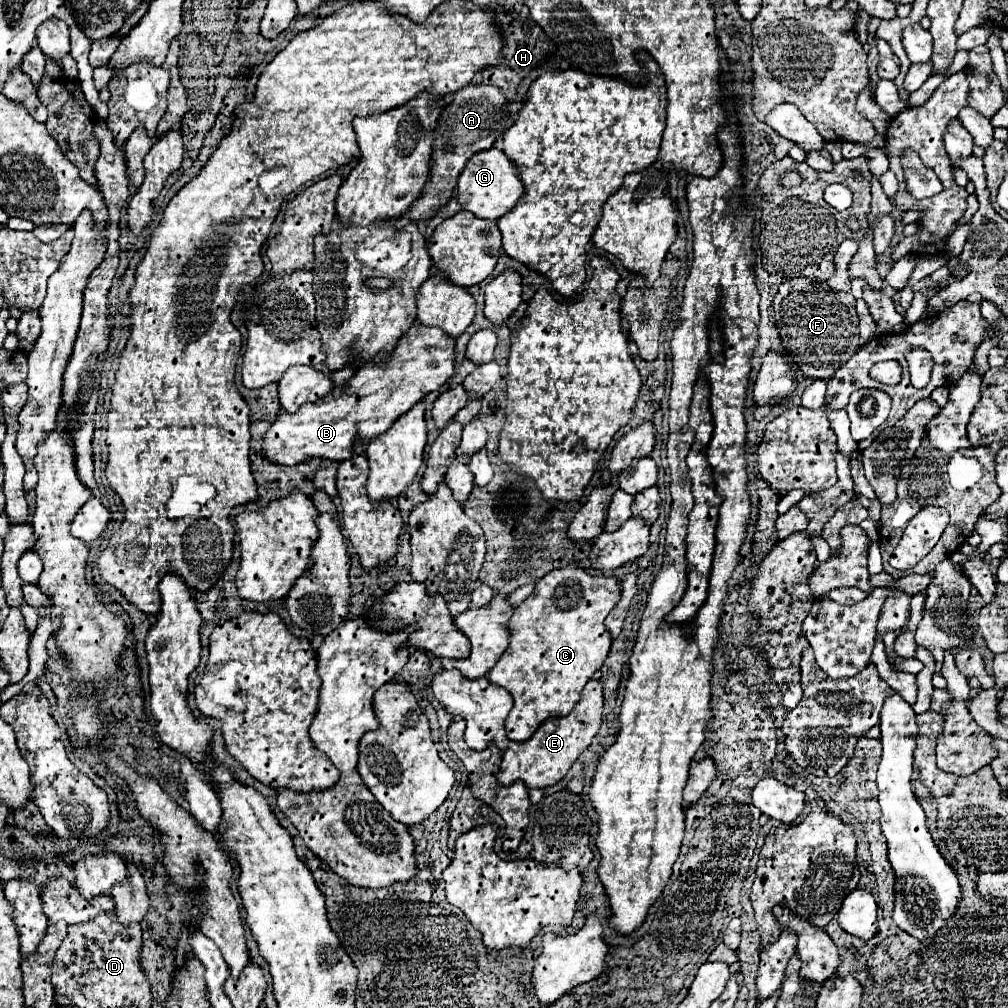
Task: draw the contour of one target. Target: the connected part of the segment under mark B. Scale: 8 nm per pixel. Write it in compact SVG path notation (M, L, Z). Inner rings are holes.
M412 324L386 360L366 362L344 388L334 388L326 398L288 413L281 409L264 436L262 454L276 464L300 464L312 456L348 460L356 440L370 442L392 422L416 406L428 392L438 390L454 374L454 340L440 328Z

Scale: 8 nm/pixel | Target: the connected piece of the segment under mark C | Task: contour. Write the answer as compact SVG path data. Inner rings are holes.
M568 564L568 568L556 568L542 576L536 582L534 594L514 610L514 616L510 618L510 644L488 672L488 680L506 688L514 698L514 708L506 718L506 732L510 740L528 740L546 718L564 716L576 706L582 688L594 676L594 672L602 668L610 652L612 638L608 636L604 618L618 604L618 600L620 582L616 576L590 576L584 568Z

